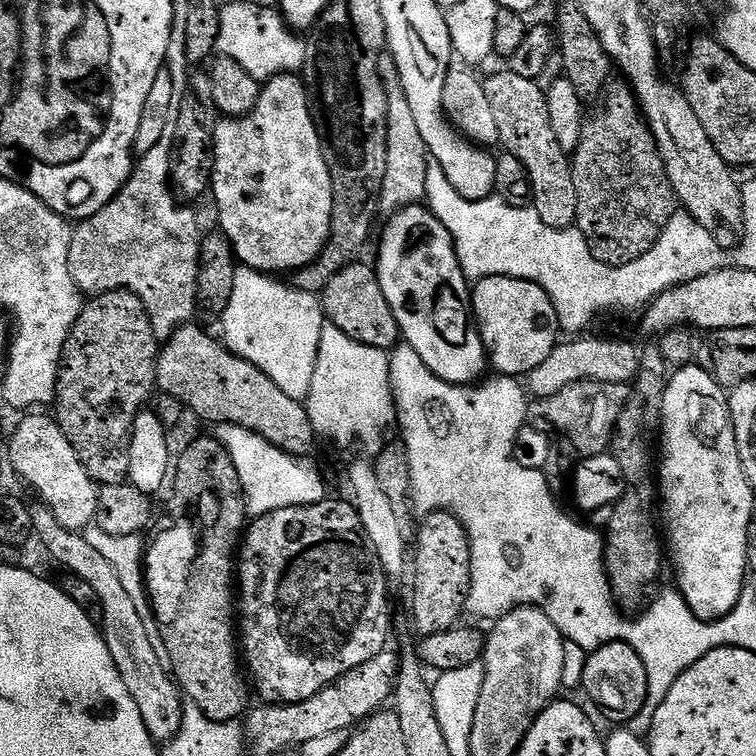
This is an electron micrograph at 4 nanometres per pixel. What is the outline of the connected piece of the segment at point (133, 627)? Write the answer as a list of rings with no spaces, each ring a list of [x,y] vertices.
[[[47,505],[38,506],[31,509],[33,533],[62,567],[69,568],[100,599],[99,619],[102,621],[104,641],[110,650],[110,658],[114,658],[114,666],[118,666],[118,674],[122,674],[122,682],[126,682],[126,690],[130,690],[134,702],[138,702],[138,710],[142,714],[142,722],[146,722],[146,730],[157,742],[174,739],[182,726],[185,701],[165,661],[154,654],[154,637],[146,634],[146,622],[142,622],[130,593],[118,579],[118,570],[114,570],[114,566],[110,566],[110,562],[106,562],[106,558],[102,558],[102,554],[98,554],[98,550],[90,546],[87,537],[69,532],[68,528],[58,522]]]

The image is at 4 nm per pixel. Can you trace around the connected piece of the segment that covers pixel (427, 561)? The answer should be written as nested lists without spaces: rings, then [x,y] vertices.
[[[429,512],[419,521],[418,527],[419,532],[414,545],[416,577],[412,580],[412,620],[421,632],[420,636],[425,638],[450,631],[461,623],[460,615],[465,615],[472,581],[472,547],[462,522],[449,512]]]

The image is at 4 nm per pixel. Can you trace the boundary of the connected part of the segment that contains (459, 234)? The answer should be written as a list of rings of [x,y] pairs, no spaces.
[[[437,160],[428,161],[426,186],[431,193],[426,200],[427,207],[451,234],[469,281],[483,280],[486,276],[513,276],[542,286],[560,313],[561,329],[572,332],[568,334],[583,333],[580,331],[590,327],[599,312],[621,308],[624,312],[643,313],[667,288],[690,282],[718,267],[715,254],[704,252],[704,227],[683,210],[675,212],[658,242],[642,258],[613,266],[594,258],[579,228],[546,226],[535,207],[515,208],[499,198],[467,200],[453,194]]]

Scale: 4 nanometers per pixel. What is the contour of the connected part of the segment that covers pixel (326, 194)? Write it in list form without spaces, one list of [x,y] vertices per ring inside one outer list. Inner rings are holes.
[[[284,72],[281,76],[273,76],[261,87],[260,97],[250,110],[250,114],[245,116],[234,116],[231,118],[220,118],[217,128],[214,130],[213,142],[213,171],[210,185],[210,196],[216,199],[216,208],[220,211],[219,231],[223,233],[225,239],[232,245],[235,252],[235,259],[245,268],[253,268],[255,272],[265,274],[280,274],[285,272],[291,274],[300,268],[305,268],[320,257],[320,251],[324,249],[324,244],[330,234],[332,225],[332,207],[334,206],[334,190],[332,189],[332,179],[330,170],[326,166],[324,151],[320,145],[320,135],[316,129],[316,119],[312,116],[312,101],[308,95],[308,88],[299,75],[291,72]]]

